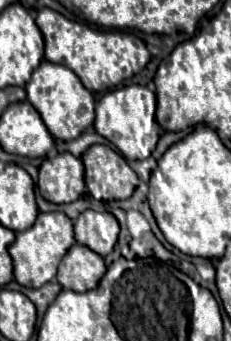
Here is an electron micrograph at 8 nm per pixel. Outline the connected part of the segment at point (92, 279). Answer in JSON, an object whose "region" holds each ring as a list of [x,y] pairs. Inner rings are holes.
{"region":[[[74,244],[60,262],[58,282],[66,290],[86,292],[96,288],[104,272],[106,272],[106,264],[96,252],[84,248],[82,244]]]}

